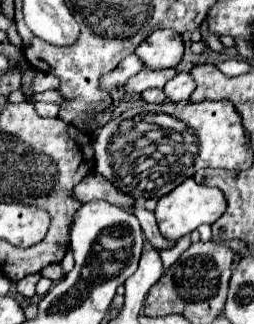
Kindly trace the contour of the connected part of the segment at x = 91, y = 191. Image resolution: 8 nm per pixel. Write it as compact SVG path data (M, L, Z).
M97 171L89 173L77 187L75 187L75 199L87 203L91 199L105 199L117 207L123 207L129 211L129 207L135 205L135 199L117 191L103 175L99 175Z

